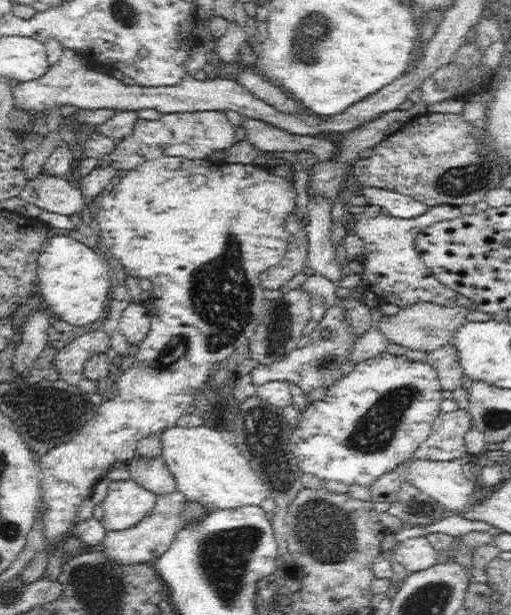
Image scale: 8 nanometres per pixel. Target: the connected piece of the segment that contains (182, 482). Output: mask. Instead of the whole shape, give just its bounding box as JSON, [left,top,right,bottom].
[161,425,274,512]

